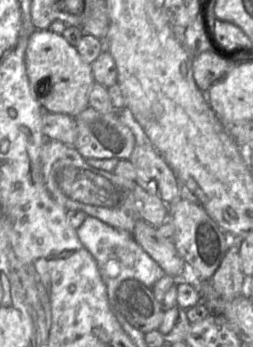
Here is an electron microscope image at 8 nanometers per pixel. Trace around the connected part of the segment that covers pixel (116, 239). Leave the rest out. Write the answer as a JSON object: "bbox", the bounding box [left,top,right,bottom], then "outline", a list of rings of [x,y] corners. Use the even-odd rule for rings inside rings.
{"bbox":[76,215,166,299],"outline":[[[87,215],[83,223],[76,229],[76,234],[97,263],[98,270],[107,288],[108,299],[127,279],[135,279],[151,289],[166,274],[134,240],[131,233],[114,228],[98,218]]]}

